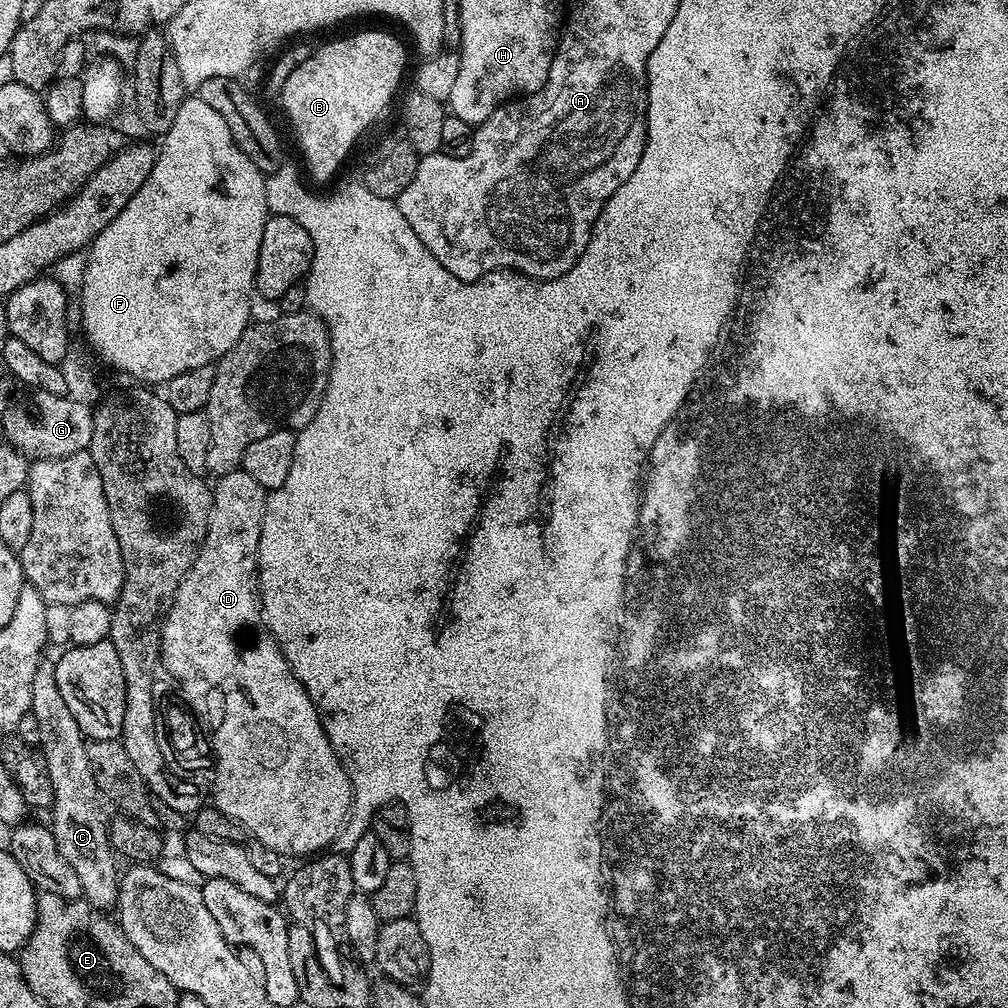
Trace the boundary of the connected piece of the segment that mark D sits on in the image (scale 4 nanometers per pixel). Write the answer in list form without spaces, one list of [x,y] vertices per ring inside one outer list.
[[[243,470],[225,472],[217,480],[220,481],[212,488],[212,509],[208,519],[208,533],[204,541],[200,543],[190,570],[184,575],[183,582],[178,586],[168,615],[164,617],[164,626],[160,629],[160,662],[163,671],[168,671],[172,675],[173,682],[180,687],[181,694],[179,693],[179,695],[182,697],[183,703],[196,715],[196,720],[212,744],[214,785],[216,784],[215,808],[222,810],[222,814],[226,814],[243,828],[247,828],[253,840],[262,842],[262,846],[274,850],[279,856],[291,858],[291,856],[305,855],[304,857],[307,857],[309,854],[316,854],[327,849],[335,841],[336,835],[340,833],[340,827],[347,820],[354,803],[354,789],[348,781],[346,770],[340,765],[340,759],[336,757],[336,751],[333,750],[332,744],[328,740],[328,735],[322,726],[320,715],[310,694],[306,694],[302,682],[293,674],[282,650],[276,645],[276,640],[264,622],[262,609],[258,603],[256,555],[262,534],[262,518],[264,517],[264,507],[268,501],[268,492],[255,478],[250,478],[250,474],[246,474]]]

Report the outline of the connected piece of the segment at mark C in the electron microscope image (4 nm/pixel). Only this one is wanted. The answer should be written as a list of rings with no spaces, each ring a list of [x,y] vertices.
[[[41,663],[40,669],[34,674],[30,715],[38,718],[38,731],[42,733],[38,750],[44,755],[52,782],[50,827],[58,846],[58,854],[62,854],[62,858],[70,862],[74,874],[78,874],[83,899],[101,910],[115,909],[120,898],[121,873],[116,872],[118,856],[111,844],[110,824],[108,820],[104,821],[104,812],[100,809],[102,797],[96,787],[94,770],[90,766],[84,731],[78,722],[74,722],[74,714],[70,714],[70,706],[66,706],[62,690],[58,690],[51,663]]]

